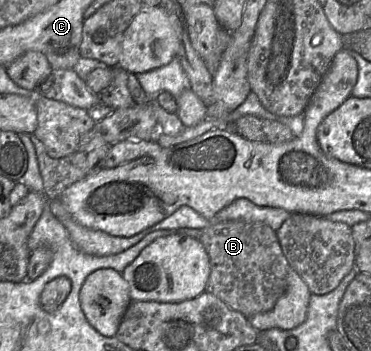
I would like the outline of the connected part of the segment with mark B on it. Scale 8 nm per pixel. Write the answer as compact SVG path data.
M232 220L202 230L200 242L206 249L211 272L207 292L247 318L272 310L287 289L290 268L277 237L277 231L261 222Z

